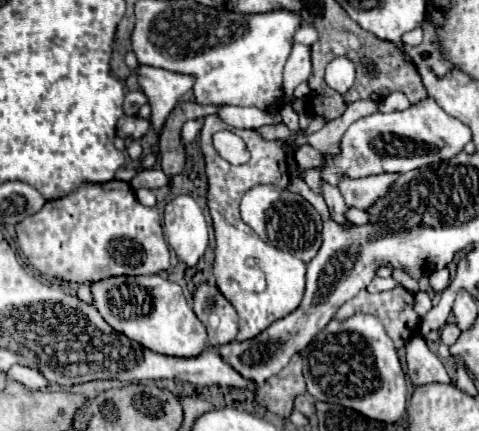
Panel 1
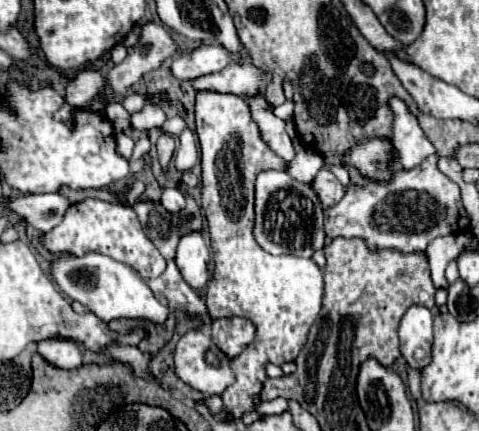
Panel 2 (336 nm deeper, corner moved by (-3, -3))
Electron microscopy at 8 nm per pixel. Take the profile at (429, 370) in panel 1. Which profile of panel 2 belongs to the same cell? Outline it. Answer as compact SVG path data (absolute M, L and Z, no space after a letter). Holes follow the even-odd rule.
M413 305L401 319L399 325L401 355L413 369L425 369L431 363L433 345L433 317L427 307Z

